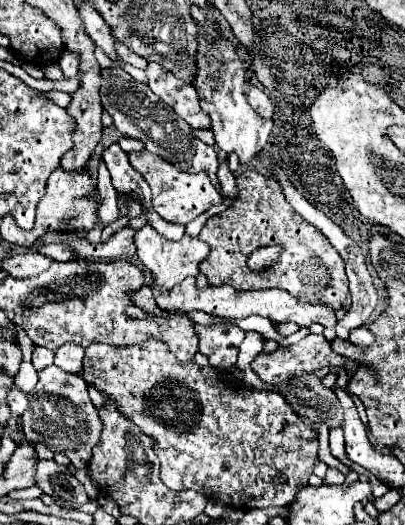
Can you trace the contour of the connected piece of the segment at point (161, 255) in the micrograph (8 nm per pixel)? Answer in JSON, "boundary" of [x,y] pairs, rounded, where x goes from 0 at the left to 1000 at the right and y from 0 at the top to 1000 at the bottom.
{"boundary":[[[356,429],[346,440],[336,440],[336,448],[331,448],[331,459],[336,459],[336,470],[341,470],[341,493],[346,493],[346,501],[370,516],[370,524],[375,524],[375,543],[370,543],[370,550],[375,550],[375,558],[380,558],[380,570],[390,566],[390,562],[400,562],[405,554],[415,554],[420,547],[430,547],[430,543],[440,543],[444,535],[454,535],[459,528],[484,528],[494,516],[489,516],[489,501],[499,497],[499,493],[509,493],[509,486],[514,486],[514,478],[519,478],[519,470],[504,463],[504,459],[494,459],[494,455],[484,455],[484,451],[464,451],[464,448],[454,448],[444,459],[415,459],[415,455],[400,455],[385,440],[380,440],[380,432],[370,432],[370,429]]]}

